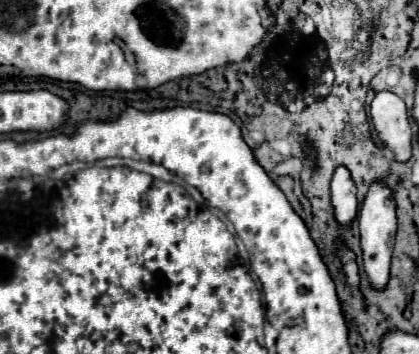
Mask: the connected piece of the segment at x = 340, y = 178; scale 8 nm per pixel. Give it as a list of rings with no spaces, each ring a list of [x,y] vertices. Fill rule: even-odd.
[[[337,166],[331,180],[331,200],[335,208],[335,218],[341,224],[349,224],[357,216],[357,196],[355,196],[355,182],[345,166]]]

